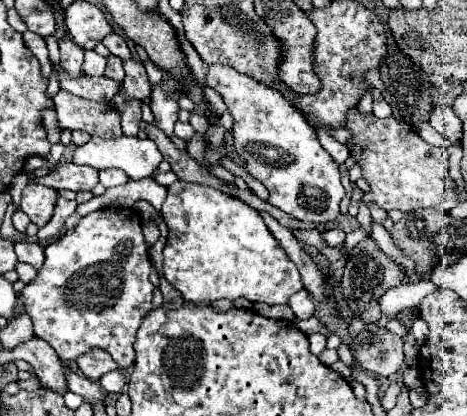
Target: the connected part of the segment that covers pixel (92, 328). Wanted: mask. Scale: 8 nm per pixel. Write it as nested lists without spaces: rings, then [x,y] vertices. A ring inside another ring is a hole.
[[[104,208],[84,216],[72,232],[44,248],[44,266],[36,278],[20,290],[22,304],[34,322],[34,334],[46,340],[56,354],[68,362],[76,360],[92,348],[106,350],[120,368],[130,368],[134,362],[134,342],[142,318],[152,310],[152,264],[148,258],[148,246],[142,234],[142,218],[132,208]]]

